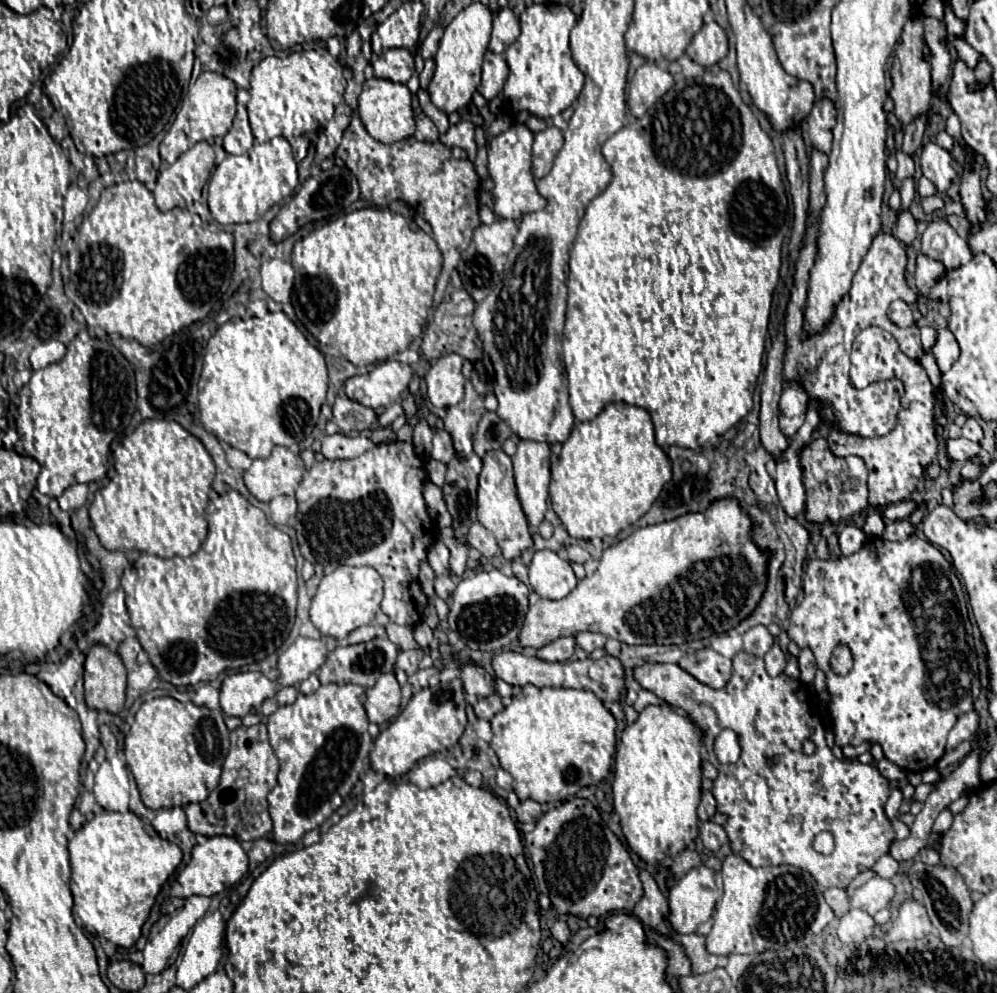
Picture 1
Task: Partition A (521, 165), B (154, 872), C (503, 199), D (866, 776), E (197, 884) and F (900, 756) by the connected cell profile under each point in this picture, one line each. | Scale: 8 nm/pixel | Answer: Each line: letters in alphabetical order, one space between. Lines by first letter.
A C
B
D
E
F

